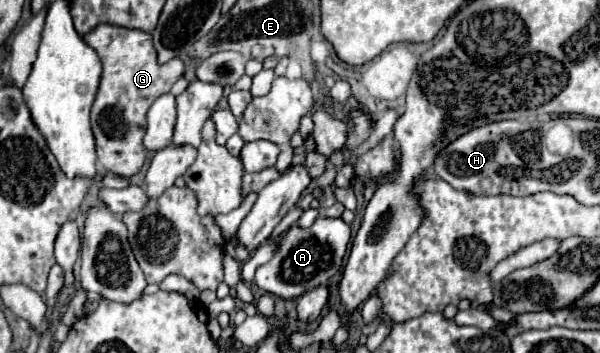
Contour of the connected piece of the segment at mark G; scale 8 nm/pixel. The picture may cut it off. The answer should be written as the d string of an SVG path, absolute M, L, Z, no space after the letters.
M98 25L84 41L98 53L102 61L102 79L90 111L90 125L96 141L96 153L100 165L118 175L130 179L136 175L146 159L142 137L146 133L146 113L150 105L184 75L182 59L170 59L160 65L152 35L138 29L126 29L116 25Z

